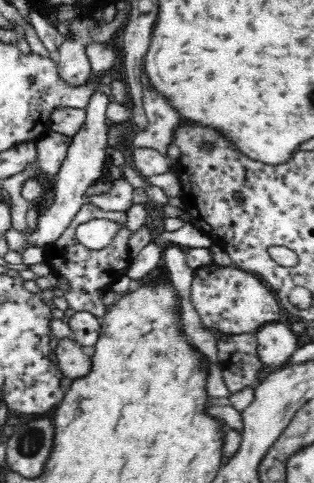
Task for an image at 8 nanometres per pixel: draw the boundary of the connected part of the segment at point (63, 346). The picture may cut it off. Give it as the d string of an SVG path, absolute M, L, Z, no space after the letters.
M71 336L58 341L54 357L57 358L57 365L66 378L75 379L90 371L91 356L82 352L82 345Z

